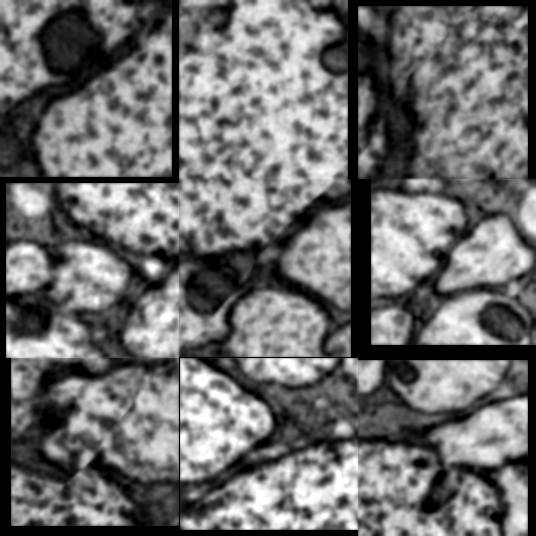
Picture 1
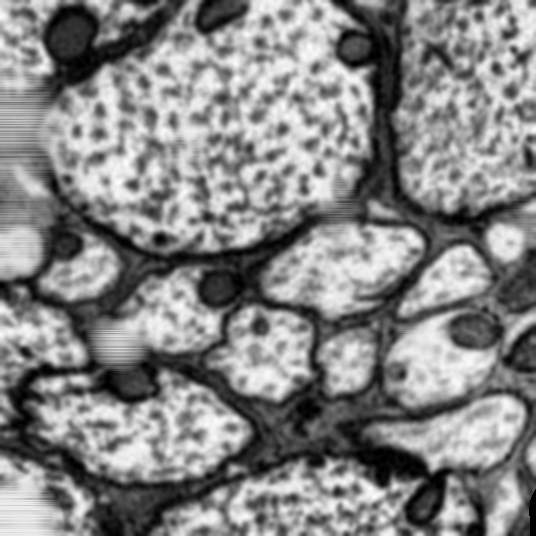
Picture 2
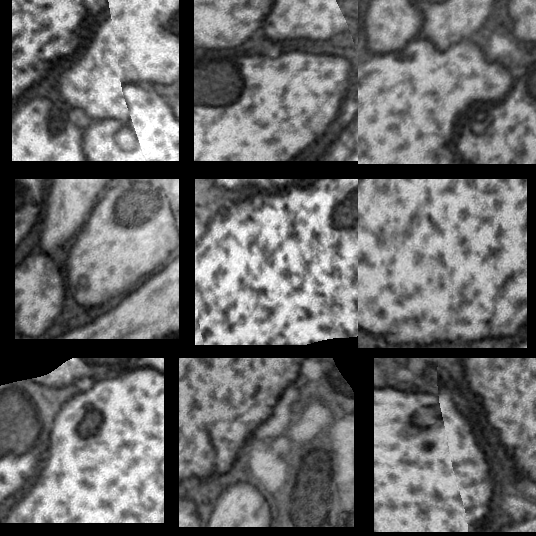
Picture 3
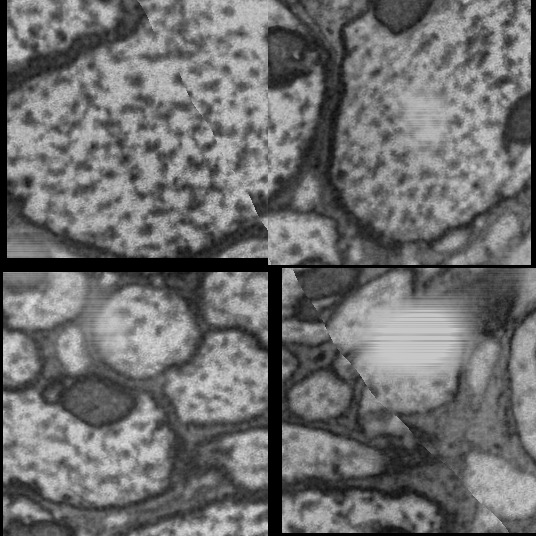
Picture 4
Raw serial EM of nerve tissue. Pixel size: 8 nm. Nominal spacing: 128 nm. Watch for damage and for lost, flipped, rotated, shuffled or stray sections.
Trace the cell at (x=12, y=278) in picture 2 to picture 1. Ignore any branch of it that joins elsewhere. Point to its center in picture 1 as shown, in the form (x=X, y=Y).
(x=22, y=268)

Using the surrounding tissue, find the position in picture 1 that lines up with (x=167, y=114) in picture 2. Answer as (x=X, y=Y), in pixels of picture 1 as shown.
(x=149, y=118)

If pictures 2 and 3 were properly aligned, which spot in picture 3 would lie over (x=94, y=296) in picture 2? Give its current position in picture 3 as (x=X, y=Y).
(x=494, y=9)

